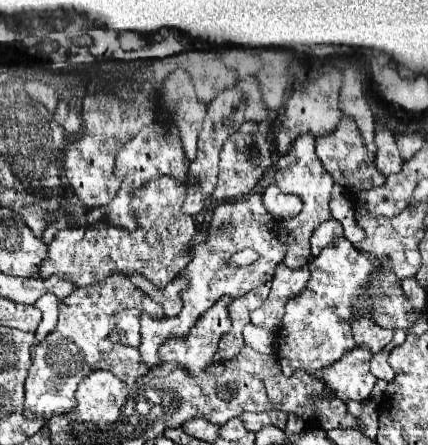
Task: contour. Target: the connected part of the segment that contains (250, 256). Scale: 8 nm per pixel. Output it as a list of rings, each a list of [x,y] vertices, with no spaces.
[[[243,249],[243,251],[239,251],[239,253],[235,253],[235,255],[231,257],[229,265],[233,265],[233,267],[239,267],[239,265],[251,265],[255,259],[257,259],[257,253],[255,253],[253,249]]]

